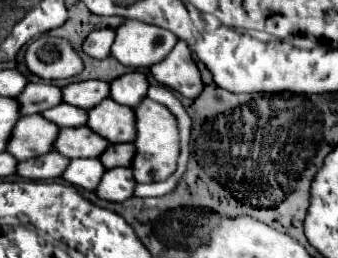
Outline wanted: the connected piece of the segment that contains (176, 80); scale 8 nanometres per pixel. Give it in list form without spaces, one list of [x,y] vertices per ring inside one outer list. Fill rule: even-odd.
[[[177,41],[173,51],[163,61],[151,65],[151,75],[157,83],[181,93],[183,97],[197,97],[203,91],[199,69],[195,67],[185,41]]]

